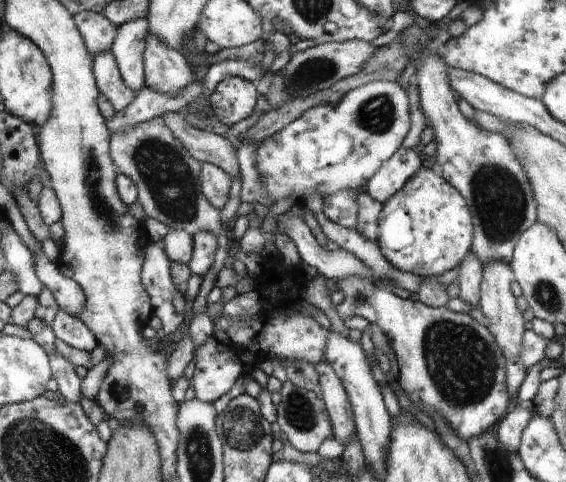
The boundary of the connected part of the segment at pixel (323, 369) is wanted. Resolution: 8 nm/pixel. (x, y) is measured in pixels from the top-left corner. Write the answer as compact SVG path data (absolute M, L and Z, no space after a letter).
M323 360L321 364L315 364L321 396L325 401L330 420L333 422L334 436L349 444L356 435L355 418L347 393L339 380L339 376L333 372L333 368Z

